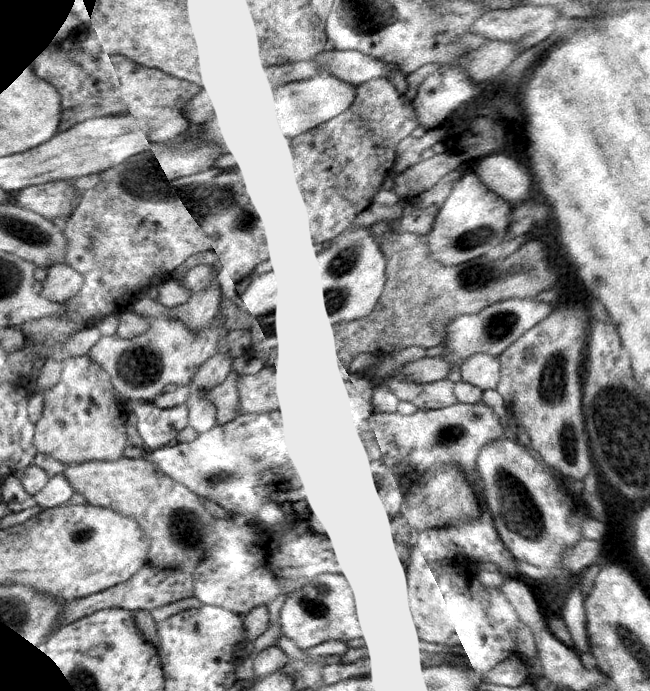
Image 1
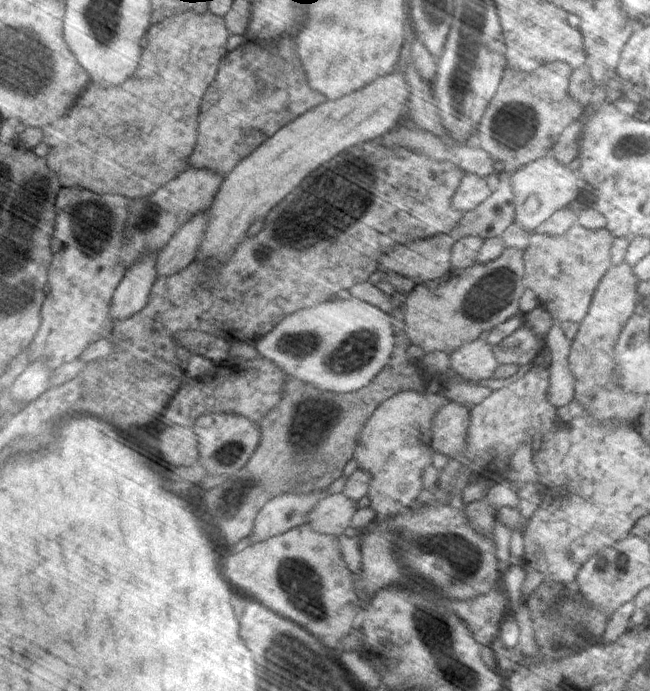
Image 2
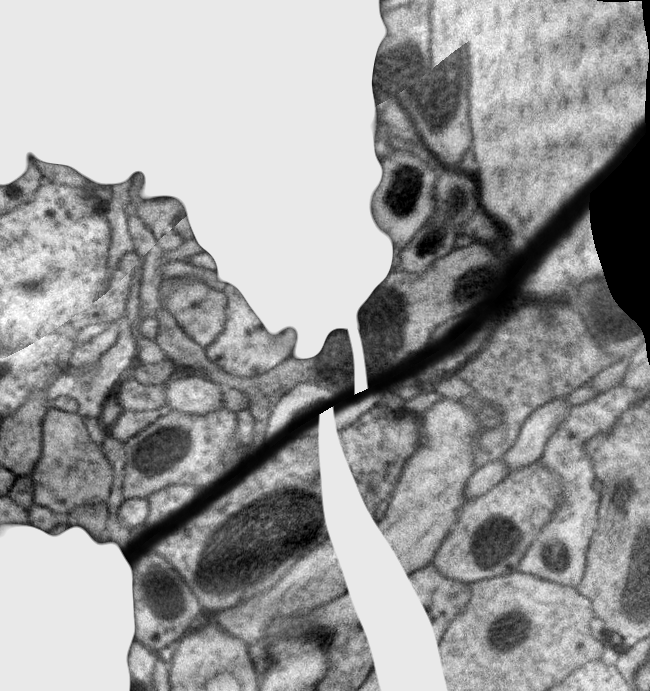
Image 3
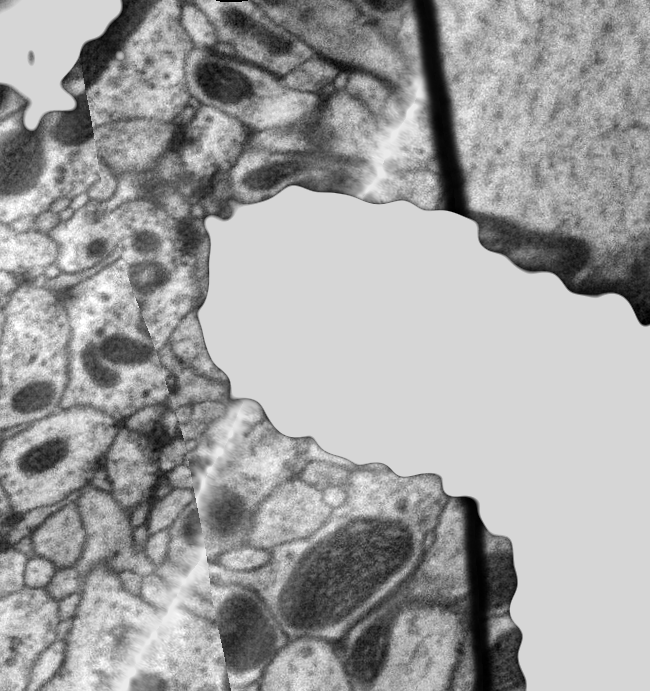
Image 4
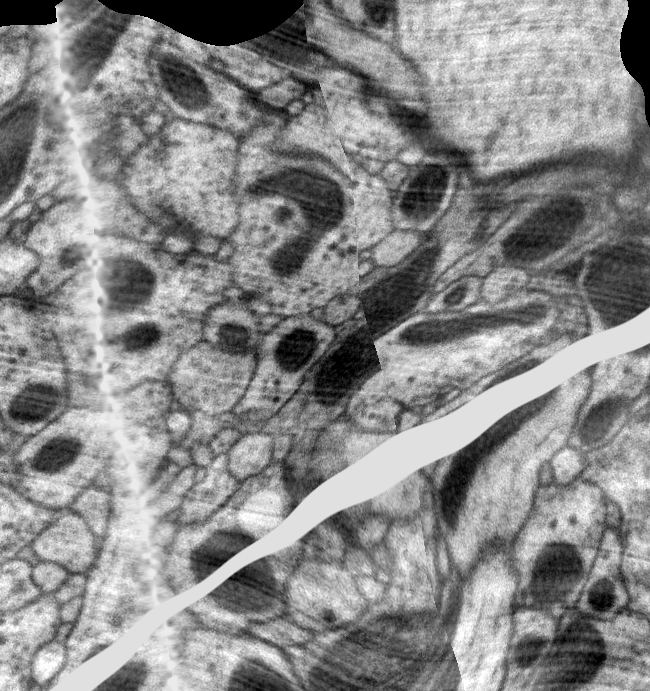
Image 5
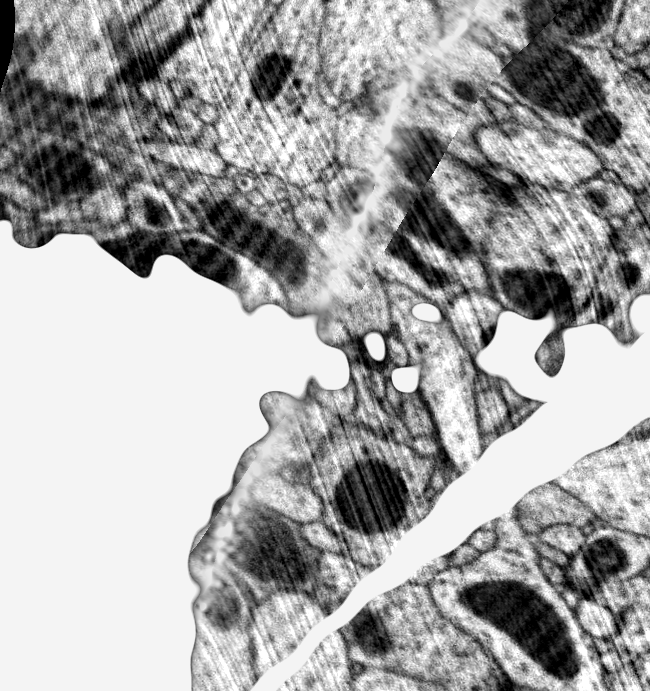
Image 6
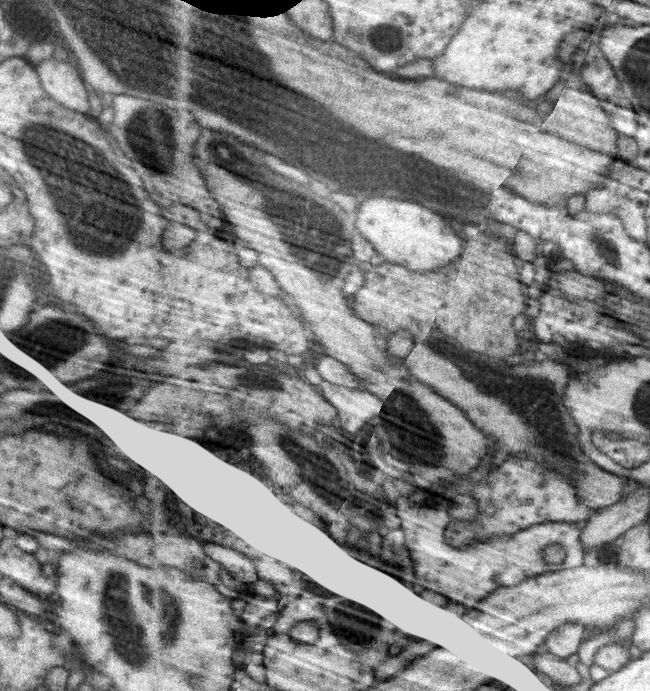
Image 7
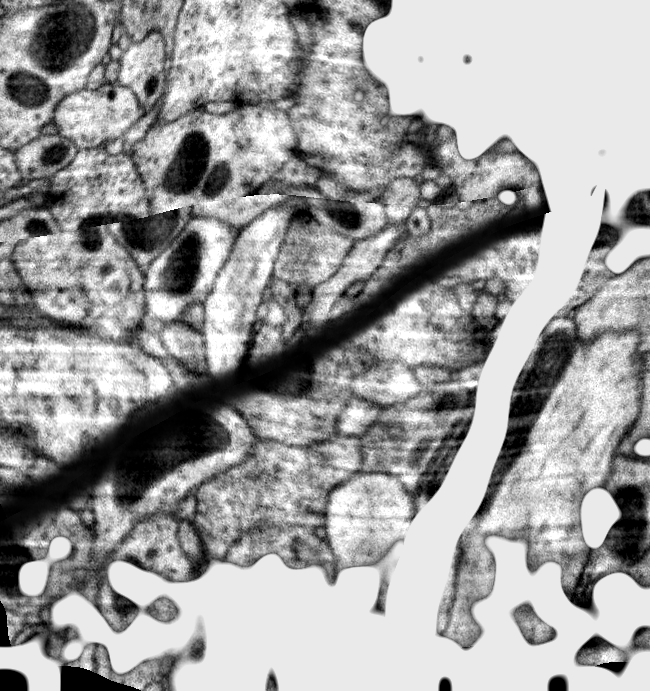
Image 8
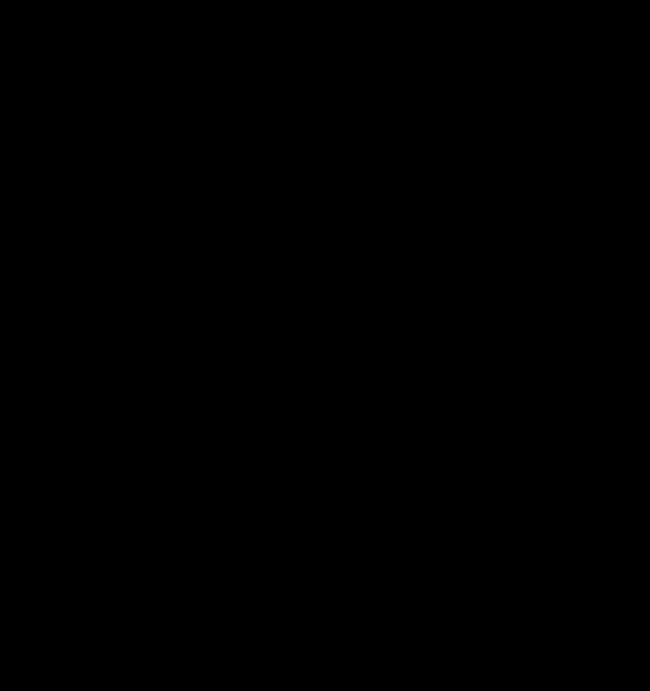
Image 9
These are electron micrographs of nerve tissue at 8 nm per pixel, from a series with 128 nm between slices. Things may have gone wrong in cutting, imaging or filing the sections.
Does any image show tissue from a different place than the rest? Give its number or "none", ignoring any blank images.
7

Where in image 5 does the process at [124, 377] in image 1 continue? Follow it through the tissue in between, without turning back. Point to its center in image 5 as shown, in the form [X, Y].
[206, 498]

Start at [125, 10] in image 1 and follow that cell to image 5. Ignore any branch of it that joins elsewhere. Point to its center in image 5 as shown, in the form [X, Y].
[589, 672]

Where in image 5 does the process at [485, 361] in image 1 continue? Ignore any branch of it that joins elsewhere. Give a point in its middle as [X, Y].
[388, 254]

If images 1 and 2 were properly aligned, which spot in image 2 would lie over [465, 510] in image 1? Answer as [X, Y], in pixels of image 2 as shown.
[467, 565]

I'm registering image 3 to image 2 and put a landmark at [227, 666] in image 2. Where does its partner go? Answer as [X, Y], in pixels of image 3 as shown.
[492, 118]

